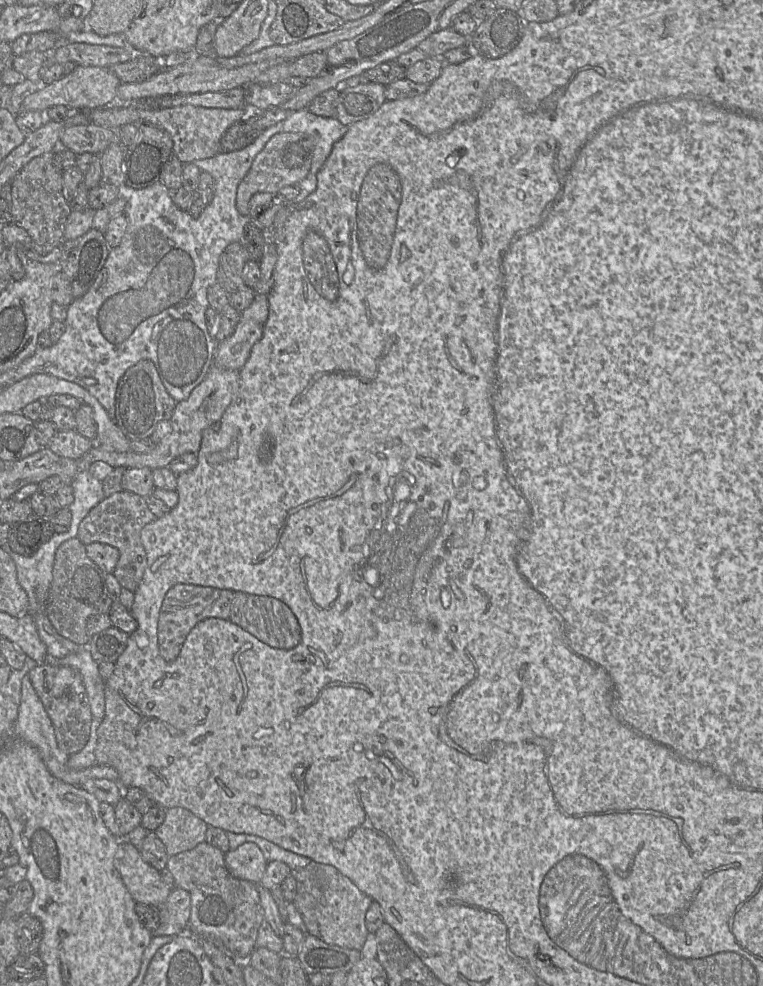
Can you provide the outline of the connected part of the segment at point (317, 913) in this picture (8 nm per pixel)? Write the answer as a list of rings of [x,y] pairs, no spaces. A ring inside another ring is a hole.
[[[311,861],[304,868],[293,871],[292,876],[296,881],[293,904],[300,913],[308,934],[330,945],[361,951],[369,933],[365,915],[372,898],[331,865]]]

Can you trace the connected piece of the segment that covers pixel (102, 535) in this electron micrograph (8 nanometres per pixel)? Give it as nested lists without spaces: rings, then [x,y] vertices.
[[[122,490],[105,497],[83,518],[76,537],[86,546],[91,543],[103,543],[118,549],[119,558],[113,575],[122,588],[135,592],[147,565],[146,553],[141,541],[142,528],[157,519],[150,511],[143,496]]]

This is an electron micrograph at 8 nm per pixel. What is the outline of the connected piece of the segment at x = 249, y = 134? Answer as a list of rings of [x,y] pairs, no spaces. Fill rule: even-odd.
[[[260,115],[236,121],[226,129],[221,137],[220,153],[243,150],[251,145],[263,131]]]

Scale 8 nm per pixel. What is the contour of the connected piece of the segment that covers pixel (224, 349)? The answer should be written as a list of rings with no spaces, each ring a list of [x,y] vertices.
[[[257,294],[252,304],[241,312],[234,333],[217,342],[213,365],[226,370],[240,371],[254,345],[262,338],[269,314],[269,294]]]

